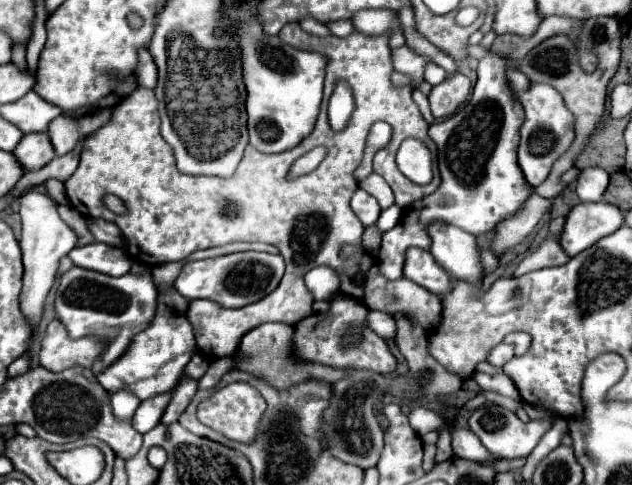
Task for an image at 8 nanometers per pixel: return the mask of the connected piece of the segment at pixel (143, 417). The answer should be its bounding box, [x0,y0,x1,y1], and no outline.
[133,393,171,433]

